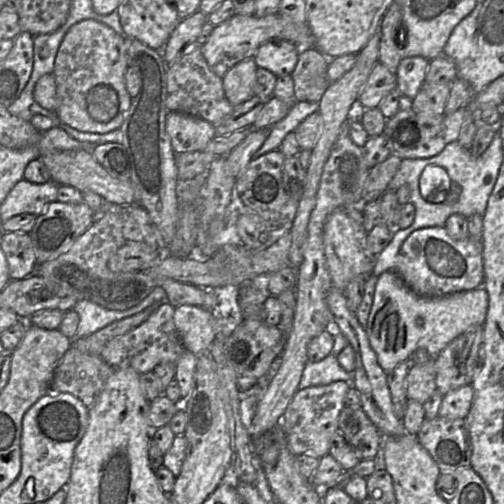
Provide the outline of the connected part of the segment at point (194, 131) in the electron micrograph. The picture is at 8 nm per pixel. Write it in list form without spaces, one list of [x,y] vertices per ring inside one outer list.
[[[168,111],[166,132],[175,154],[204,151],[216,136],[215,125],[188,114]]]

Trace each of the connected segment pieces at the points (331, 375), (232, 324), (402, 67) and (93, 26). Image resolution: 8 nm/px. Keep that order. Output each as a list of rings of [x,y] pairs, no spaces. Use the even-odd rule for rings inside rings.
[[[330,354],[318,361],[308,361],[303,370],[299,389],[327,385],[336,381],[346,381],[352,385],[353,372],[345,371],[339,364],[337,355]]]
[[[227,285],[214,288],[214,290],[219,301],[214,309],[192,305],[175,307],[174,323],[183,346],[187,352],[197,356],[209,353],[208,347],[217,337],[229,337],[244,320],[240,304],[238,303],[238,286]]]
[[[421,56],[404,57],[400,60],[396,71],[397,90],[403,100],[414,99],[425,83],[429,60]]]
[[[85,19],[72,25],[63,37],[54,61],[60,122],[88,133],[106,134],[119,129],[132,98],[125,84],[128,68],[126,38],[107,25]]]

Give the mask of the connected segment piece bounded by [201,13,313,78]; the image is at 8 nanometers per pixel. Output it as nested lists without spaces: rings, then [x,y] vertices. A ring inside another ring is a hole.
[[[280,13],[264,17],[235,14],[230,19],[214,27],[208,41],[201,46],[201,49],[210,70],[222,78],[239,62],[254,58],[258,47],[273,38],[289,41],[298,48],[313,46],[312,35],[307,23],[294,23]]]

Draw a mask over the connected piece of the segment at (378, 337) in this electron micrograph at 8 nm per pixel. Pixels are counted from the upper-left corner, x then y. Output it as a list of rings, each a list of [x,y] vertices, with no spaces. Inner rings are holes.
[[[388,270],[377,276],[366,332],[380,366],[388,374],[399,363],[409,360],[419,348],[437,356],[470,327],[484,325],[487,311],[488,294],[482,285],[444,296],[427,297],[413,292],[394,270]]]

